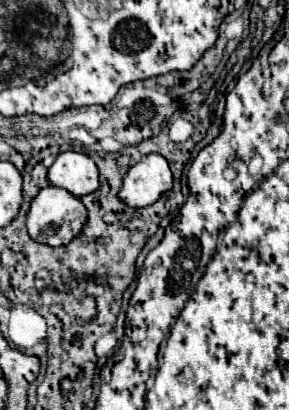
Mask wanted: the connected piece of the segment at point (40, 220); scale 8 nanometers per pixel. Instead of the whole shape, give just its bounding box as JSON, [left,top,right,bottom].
[27,185,87,247]

